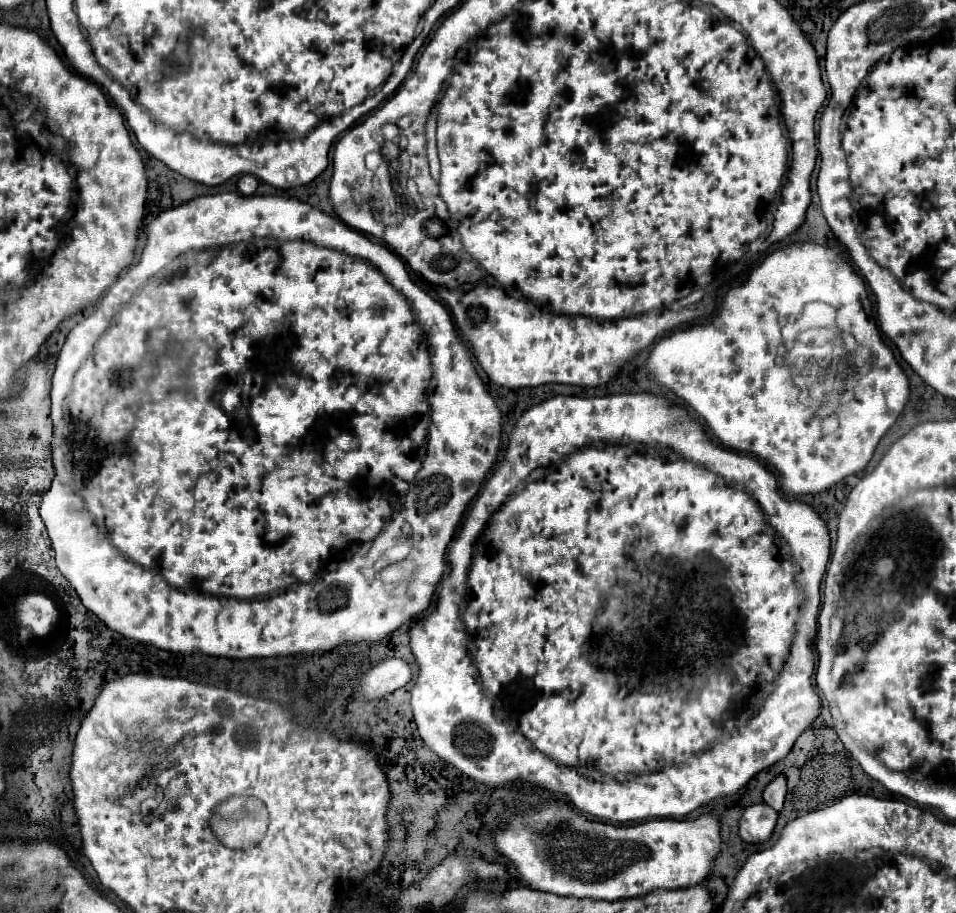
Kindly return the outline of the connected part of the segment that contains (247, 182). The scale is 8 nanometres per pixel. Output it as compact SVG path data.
M244 174L240 180L238 180L238 190L244 194L244 196L252 196L258 188L258 178L252 176L252 174Z

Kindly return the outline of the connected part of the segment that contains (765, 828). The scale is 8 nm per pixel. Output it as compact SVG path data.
M766 804L748 806L740 818L740 836L744 842L762 844L772 836L778 812Z

